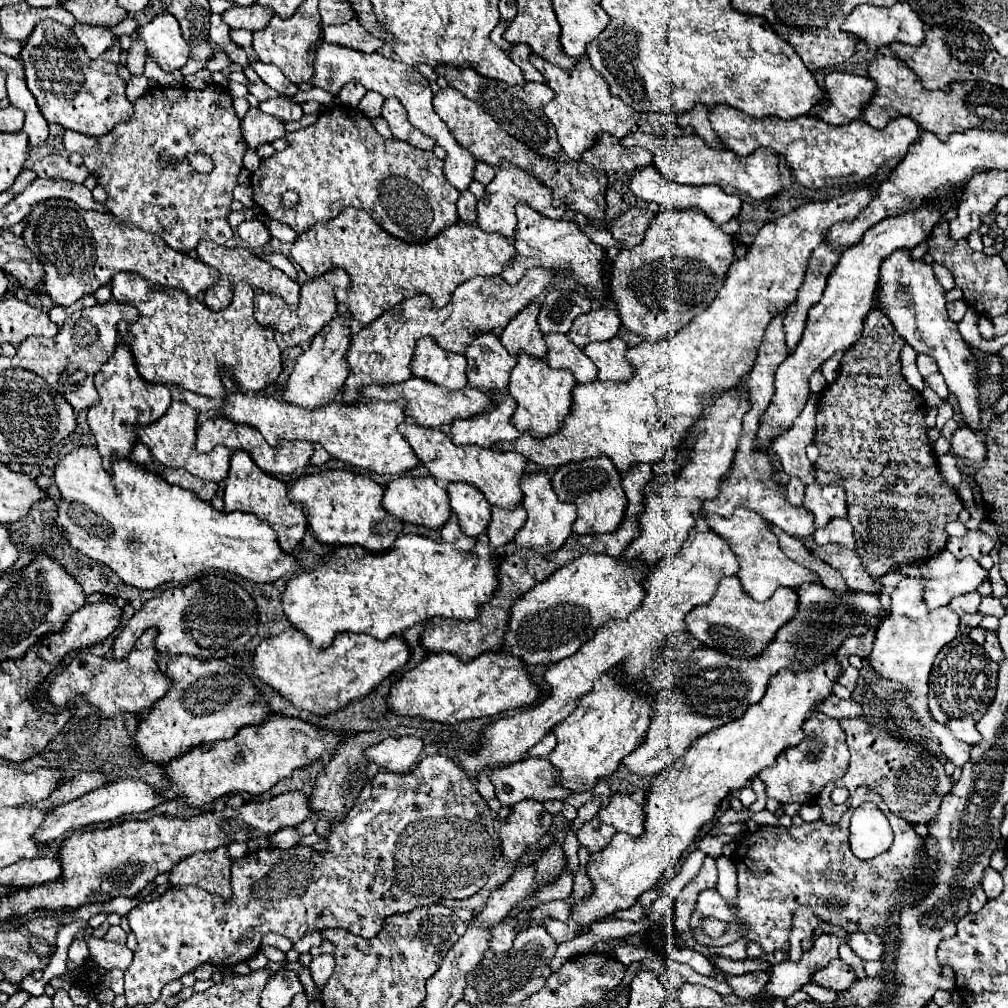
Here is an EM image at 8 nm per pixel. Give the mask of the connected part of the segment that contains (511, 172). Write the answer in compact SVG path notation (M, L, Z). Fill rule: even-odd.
M501 161L493 181L485 187L485 195L477 201L477 223L487 233L489 231L499 231L506 238L514 238L517 227L515 206L519 201L527 201L527 205L531 209L535 209L537 213L541 213L545 217L553 217L553 219L561 219L565 209L567 209L565 203L561 203L557 207L553 205L551 189L547 189L543 183L539 183L539 179L535 179L535 175L531 175L529 171L517 167L509 161Z

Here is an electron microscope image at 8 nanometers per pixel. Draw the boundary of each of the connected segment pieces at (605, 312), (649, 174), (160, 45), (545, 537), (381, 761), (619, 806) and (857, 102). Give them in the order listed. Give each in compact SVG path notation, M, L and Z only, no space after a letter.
M591 309L585 315L579 315L573 321L573 327L569 331L569 339L577 347L585 347L593 341L607 341L619 333L621 319L615 309Z
M645 165L637 171L631 173L629 177L629 189L643 201L647 203L657 203L667 209L701 209L713 223L721 225L729 221L731 217L739 215L741 209L741 199L737 195L727 195L721 187L717 185L705 185L705 187L691 187L691 185L677 185L671 179L665 179L661 171L657 171L655 165Z
M169 13L157 15L151 23L139 27L137 33L145 41L149 55L153 55L165 71L181 69L191 57L191 47L181 35L181 25Z
M525 473L521 477L521 491L523 491L523 507L527 509L527 521L521 527L521 531L517 531L515 535L515 543L519 547L533 547L539 553L551 553L555 549L559 549L565 539L571 535L571 527L575 523L575 503L565 503L559 501L555 491L553 491L553 483L551 477L547 473Z
M389 737L377 743L377 747L369 747L369 751L365 751L365 757L387 771L405 773L419 759L423 747L423 741L417 737Z
M617 793L607 807L601 807L599 819L631 837L639 837L645 831L645 811L627 793Z
M831 71L825 77L827 109L819 117L831 125L845 125L861 117L861 109L869 103L875 83L869 77Z

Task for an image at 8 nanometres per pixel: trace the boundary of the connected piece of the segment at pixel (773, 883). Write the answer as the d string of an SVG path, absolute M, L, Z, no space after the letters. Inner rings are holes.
M859 787L851 797L851 805L839 823L803 823L789 829L761 825L757 831L749 831L737 843L733 853L739 877L739 895L729 905L715 889L707 889L699 895L697 907L691 915L691 931L699 945L723 947L739 939L741 935L749 941L757 941L765 953L783 951L789 953L789 933L793 923L793 911L797 907L809 907L821 921L835 923L847 931L873 931L877 935L887 933L887 921L895 907L913 901L909 891L921 887L929 877L929 859L925 859L925 839L915 831L913 825L895 817L881 795L869 787ZM873 801L895 827L895 841L891 849L873 859L857 859L849 845L849 819L853 811L863 803ZM829 899L841 899L843 907L829 907ZM703 917L715 917L727 923L727 931L711 939L701 933L699 921Z

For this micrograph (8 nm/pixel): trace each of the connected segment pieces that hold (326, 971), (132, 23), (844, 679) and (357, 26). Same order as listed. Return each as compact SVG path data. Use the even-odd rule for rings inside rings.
M317 955L317 957L313 957L313 961L311 961L311 973L313 973L313 981L319 985L319 991L317 991L317 999L321 999L319 995L321 995L321 987L323 987L323 983L329 979L329 975L333 973L333 967L335 967L335 959L333 959L333 955Z
M126 17L123 21L115 27L108 28L115 36L130 35L137 29L138 25L135 19Z
M849 665L849 667L843 671L843 675L839 677L839 683L841 683L843 687L847 687L849 691L853 691L855 685L857 685L857 677L859 677L859 671Z
M351 19L349 23L343 23L343 25L323 27L323 39L329 43L339 43L339 45L359 49L365 53L373 53L381 47L381 43L385 43L385 41L373 37L371 33L367 33L357 19Z

